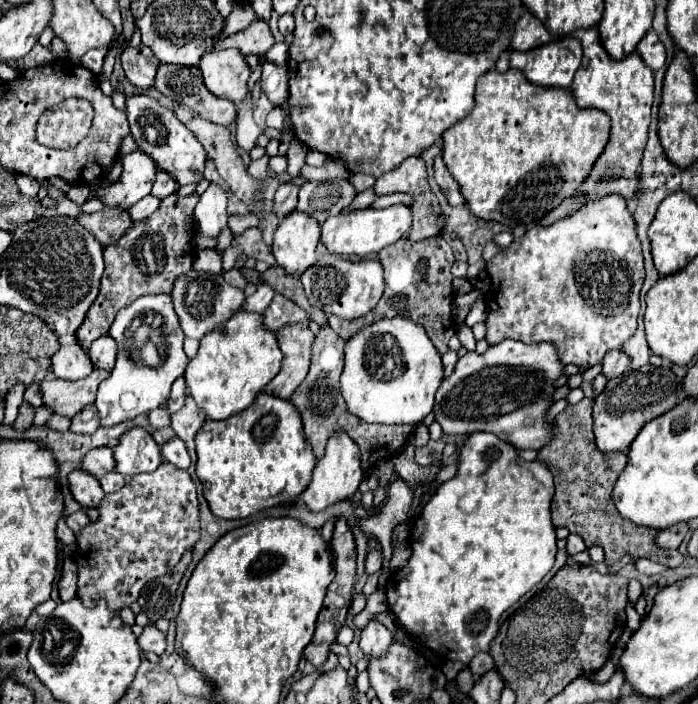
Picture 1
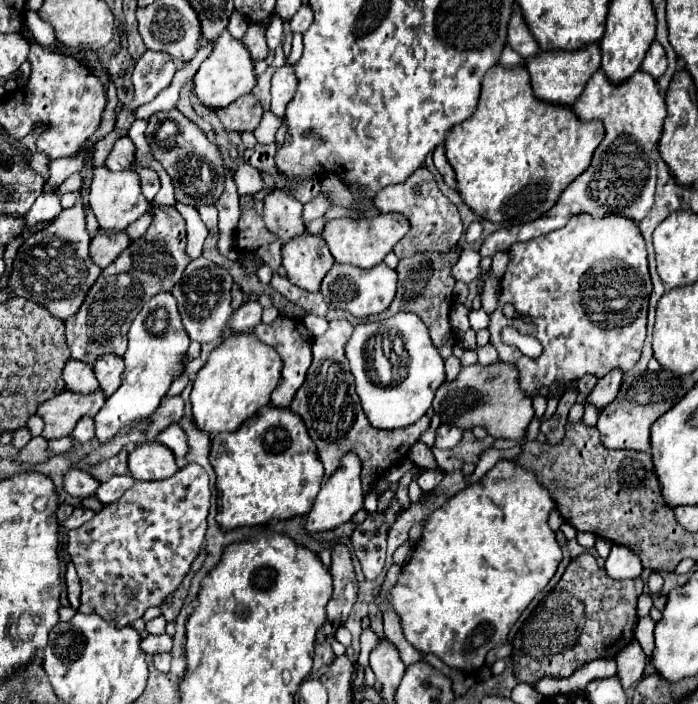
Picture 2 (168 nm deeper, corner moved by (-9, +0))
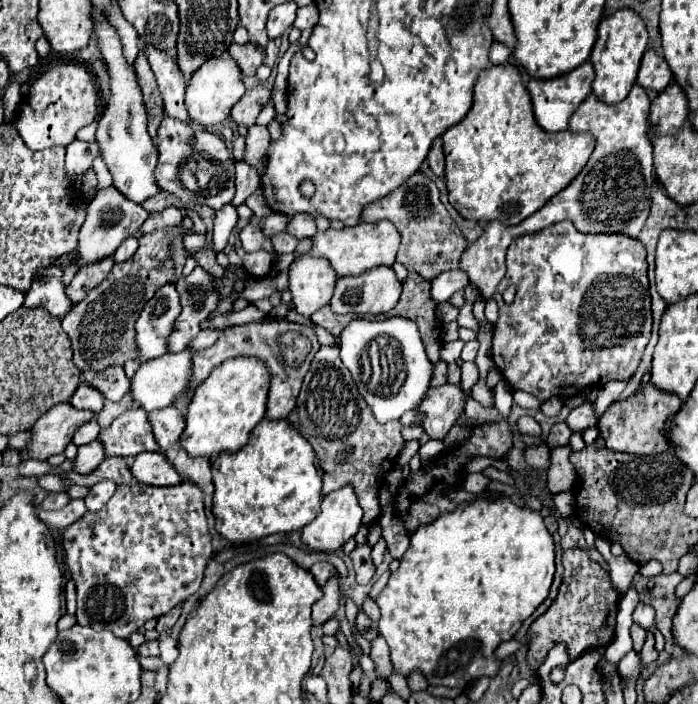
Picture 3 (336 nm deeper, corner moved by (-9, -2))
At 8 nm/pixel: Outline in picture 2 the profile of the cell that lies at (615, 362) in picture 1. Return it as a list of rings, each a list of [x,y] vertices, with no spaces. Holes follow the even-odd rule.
[[[612,370],[610,374],[606,374],[604,378],[598,380],[598,384],[594,386],[594,390],[588,394],[586,398],[586,404],[602,410],[606,408],[618,394],[618,388],[620,388],[620,382],[622,382],[622,374],[620,370]]]

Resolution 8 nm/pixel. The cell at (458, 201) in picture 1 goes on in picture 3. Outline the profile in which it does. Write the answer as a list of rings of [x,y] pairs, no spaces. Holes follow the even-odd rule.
[[[436,138],[432,148],[430,148],[430,154],[428,154],[428,164],[432,168],[432,172],[438,176],[438,178],[444,178],[444,150],[442,150],[442,140]]]

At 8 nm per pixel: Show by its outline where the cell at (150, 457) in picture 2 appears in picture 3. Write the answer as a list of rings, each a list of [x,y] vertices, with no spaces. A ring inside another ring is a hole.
[[[142,452],[134,458],[130,466],[134,478],[142,484],[152,484],[152,486],[172,486],[180,484],[182,478],[174,470],[174,466],[168,462],[166,454],[162,452]]]

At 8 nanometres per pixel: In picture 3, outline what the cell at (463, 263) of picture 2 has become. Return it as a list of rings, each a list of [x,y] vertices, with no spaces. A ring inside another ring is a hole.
[[[448,270],[432,280],[432,298],[436,302],[446,302],[456,290],[468,286],[468,276],[462,270]]]

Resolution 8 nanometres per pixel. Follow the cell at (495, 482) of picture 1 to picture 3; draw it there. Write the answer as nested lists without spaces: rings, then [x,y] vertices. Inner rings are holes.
[[[492,494],[484,498],[476,498],[472,502],[462,502],[456,506],[456,510],[438,516],[434,522],[420,526],[412,536],[410,536],[410,548],[404,552],[400,560],[400,568],[392,572],[386,588],[380,592],[376,598],[376,604],[380,606],[382,618],[378,622],[378,630],[384,636],[384,640],[390,646],[392,654],[392,664],[396,670],[400,670],[404,676],[408,676],[412,670],[420,670],[430,684],[442,684],[442,686],[454,686],[454,688],[468,688],[476,678],[480,676],[494,676],[500,668],[500,662],[494,658],[494,650],[498,648],[500,642],[512,640],[522,622],[546,600],[550,584],[554,576],[554,540],[552,534],[544,526],[544,518],[530,508],[516,506],[506,494]]]

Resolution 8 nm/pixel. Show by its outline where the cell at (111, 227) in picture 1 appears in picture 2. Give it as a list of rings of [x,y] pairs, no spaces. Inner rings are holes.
[[[96,232],[90,242],[90,258],[104,270],[116,260],[116,256],[120,256],[120,252],[124,252],[124,248],[128,248],[128,244],[130,240],[126,232],[118,232],[112,236],[108,236],[106,232]]]

